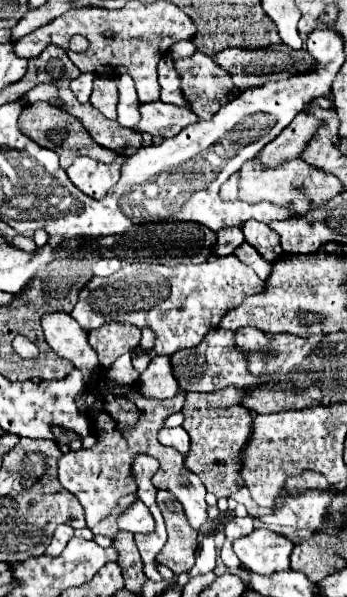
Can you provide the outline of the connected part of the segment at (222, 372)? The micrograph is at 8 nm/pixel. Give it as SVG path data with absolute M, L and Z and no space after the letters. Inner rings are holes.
M212 329L204 335L200 345L176 353L176 381L184 391L210 393L212 389L222 389L222 387L242 389L244 385L268 383L270 377L252 377L252 373L248 373L244 365L244 357L240 357L240 351L232 345L232 331Z

